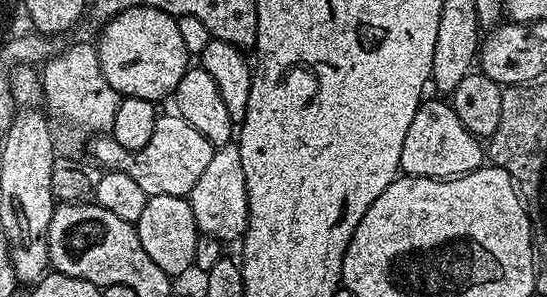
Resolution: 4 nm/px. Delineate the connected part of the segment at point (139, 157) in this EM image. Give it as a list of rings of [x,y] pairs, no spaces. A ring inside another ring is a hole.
[[[176,113],[158,114],[155,121],[155,133],[151,133],[151,141],[143,145],[143,149],[130,153],[119,145],[108,134],[102,133],[88,144],[89,151],[102,163],[102,168],[126,171],[148,195],[183,195],[188,197],[191,189],[195,189],[195,181],[203,169],[211,162],[214,146],[181,115]]]

